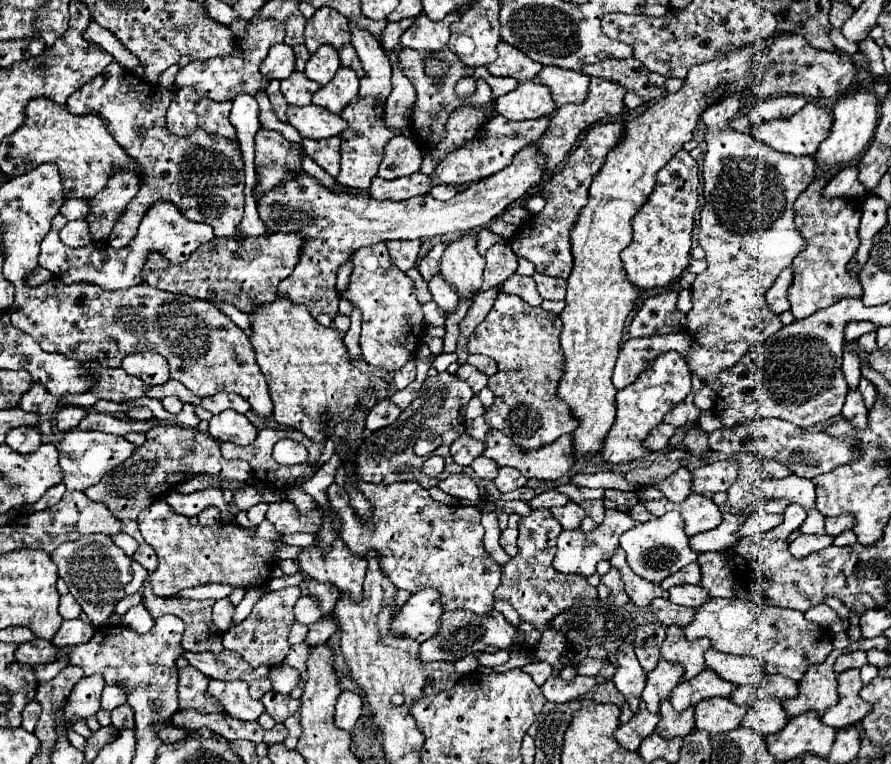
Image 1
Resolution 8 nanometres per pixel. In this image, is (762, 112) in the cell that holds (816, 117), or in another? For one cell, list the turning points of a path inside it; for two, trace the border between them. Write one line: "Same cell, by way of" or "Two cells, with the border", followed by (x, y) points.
Two cells, with the border (751, 127), (778, 118), (792, 117), (810, 102)

